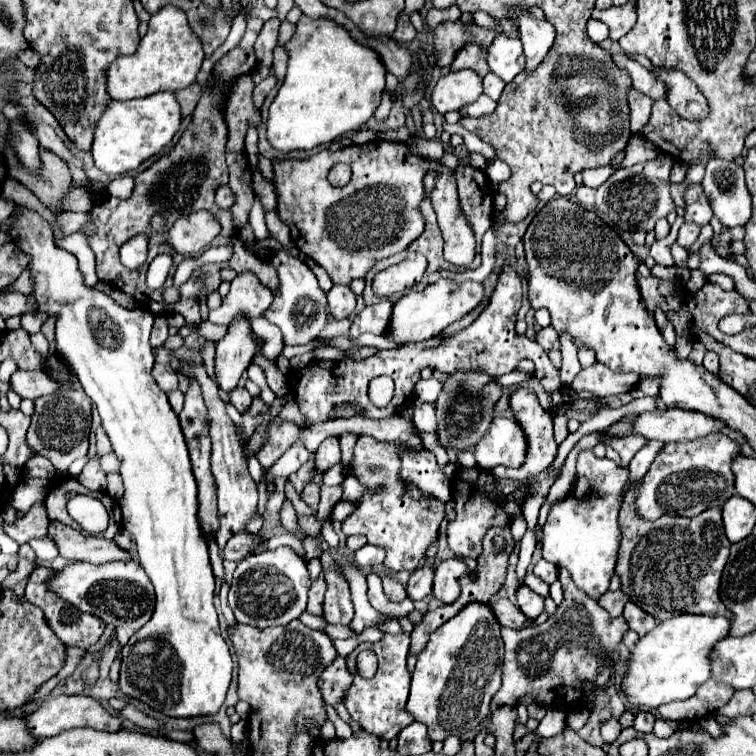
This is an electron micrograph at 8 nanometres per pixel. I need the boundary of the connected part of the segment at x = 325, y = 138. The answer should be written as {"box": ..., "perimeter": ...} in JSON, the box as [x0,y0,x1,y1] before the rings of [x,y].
{"box":[267,14,387,152],"perimeter":[[[305,14],[299,18],[295,34],[287,44],[283,44],[283,48],[289,60],[285,80],[269,108],[267,138],[271,146],[275,146],[279,152],[327,146],[347,134],[361,130],[371,120],[375,108],[381,102],[387,76],[387,68],[383,66],[381,56],[373,48],[361,46],[355,38],[351,38],[345,26],[339,26],[331,18],[309,18]]]}

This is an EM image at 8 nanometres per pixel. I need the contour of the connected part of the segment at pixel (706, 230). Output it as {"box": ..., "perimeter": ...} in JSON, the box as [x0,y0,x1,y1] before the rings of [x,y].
{"box":[688,224,714,253],"perimeter":[[[710,224],[701,228],[700,235],[693,246],[688,249],[689,253],[698,251],[706,242],[710,241],[714,235],[713,228]]]}

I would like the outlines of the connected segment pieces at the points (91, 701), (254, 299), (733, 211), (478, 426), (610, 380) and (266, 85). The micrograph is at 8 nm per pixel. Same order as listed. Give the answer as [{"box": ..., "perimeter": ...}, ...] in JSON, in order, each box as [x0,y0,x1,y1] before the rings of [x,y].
[{"box":[27,694,121,738],"perimeter":[[[79,694],[79,696],[57,696],[57,698],[49,698],[45,700],[35,712],[31,712],[27,716],[29,726],[33,728],[31,732],[35,732],[35,736],[39,738],[49,738],[49,736],[57,736],[65,730],[73,730],[73,728],[97,728],[97,730],[107,730],[107,732],[115,732],[121,730],[121,718],[115,716],[113,712],[109,712],[99,700],[95,700],[93,696],[87,694]]]},{"box":[209,272,271,324],"perimeter":[[[241,272],[231,280],[231,288],[223,298],[223,304],[209,310],[209,320],[215,324],[229,324],[233,316],[245,314],[245,310],[249,318],[257,318],[267,310],[271,300],[271,290],[261,284],[253,272]]]},{"box":[701,160,751,226],"perimeter":[[[709,160],[701,186],[723,226],[743,226],[749,220],[751,196],[745,188],[743,168],[735,162]]]},{"box":[435,372,501,450],"perimeter":[[[455,372],[451,374],[445,382],[443,382],[443,392],[439,396],[439,400],[435,402],[437,408],[437,436],[443,448],[451,446],[455,450],[465,450],[465,448],[473,448],[479,440],[479,436],[483,436],[489,428],[489,422],[493,420],[493,404],[499,400],[501,396],[501,386],[495,382],[495,378],[487,376],[487,374],[479,374],[479,376],[471,376],[469,374],[461,374]]]},{"box":[575,362,639,396],"perimeter":[[[595,362],[589,368],[583,368],[577,376],[575,376],[575,392],[591,392],[595,396],[615,396],[615,394],[623,394],[623,392],[631,392],[631,388],[639,382],[637,374],[615,374],[611,372],[607,366]]]},{"box":[253,74,275,110],"perimeter":[[[269,74],[261,84],[255,86],[255,92],[253,92],[253,104],[255,104],[257,110],[263,106],[263,100],[267,98],[267,92],[269,92],[273,86],[275,86],[275,78],[273,78],[273,74]]]}]

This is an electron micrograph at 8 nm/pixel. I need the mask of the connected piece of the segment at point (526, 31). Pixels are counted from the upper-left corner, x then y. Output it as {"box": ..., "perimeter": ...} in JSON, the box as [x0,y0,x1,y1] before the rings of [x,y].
{"box":[511,10,555,70],"perimeter":[[[527,10],[511,12],[511,18],[519,22],[519,34],[523,42],[523,50],[527,56],[527,70],[539,66],[555,40],[555,28],[547,20],[535,20]]]}

